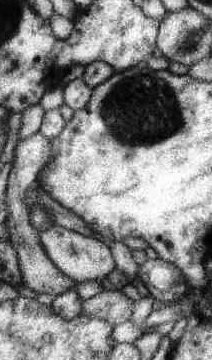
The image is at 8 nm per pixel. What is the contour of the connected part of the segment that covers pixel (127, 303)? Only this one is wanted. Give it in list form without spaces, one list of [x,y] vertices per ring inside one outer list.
[[[104,290],[93,298],[84,299],[83,315],[106,320],[110,325],[118,325],[131,319],[135,301],[120,290]]]

